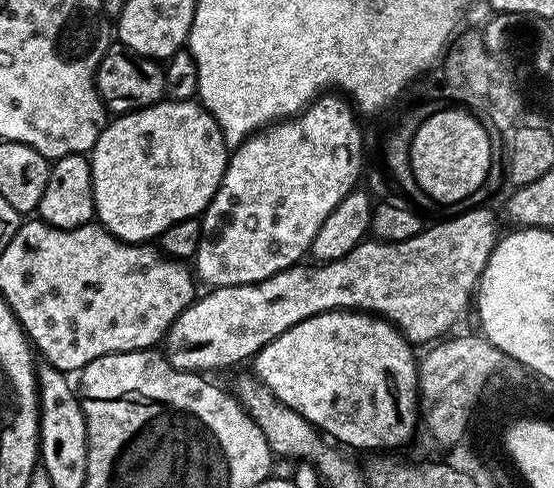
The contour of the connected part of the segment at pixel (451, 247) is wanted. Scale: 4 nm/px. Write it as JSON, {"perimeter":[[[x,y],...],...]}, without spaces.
{"perimeter":[[[482,205],[473,207],[469,210],[462,210],[461,215],[457,215],[454,219],[445,219],[442,223],[437,223],[434,227],[426,226],[415,237],[411,237],[407,241],[399,241],[398,243],[386,243],[376,237],[366,238],[359,245],[355,245],[355,249],[351,249],[351,253],[347,253],[343,257],[339,257],[330,263],[322,263],[313,265],[308,271],[305,265],[296,267],[288,267],[279,273],[275,273],[271,277],[267,277],[258,283],[244,283],[243,285],[235,285],[234,287],[214,287],[206,290],[200,297],[194,299],[193,304],[187,309],[183,309],[183,313],[179,313],[179,317],[175,317],[175,321],[169,327],[163,340],[163,354],[168,359],[170,365],[180,371],[196,371],[198,373],[210,373],[209,371],[221,371],[224,367],[233,367],[236,363],[252,360],[253,356],[259,354],[263,348],[271,341],[275,341],[275,337],[279,337],[283,333],[287,333],[287,329],[291,329],[295,325],[299,325],[299,321],[303,321],[312,315],[318,315],[324,311],[364,311],[374,315],[380,315],[383,319],[388,319],[398,331],[401,332],[404,339],[409,340],[410,344],[425,343],[432,344],[434,341],[440,340],[442,337],[448,336],[454,330],[453,326],[460,321],[465,315],[465,310],[470,310],[471,304],[475,299],[475,292],[480,281],[481,274],[484,271],[485,262],[491,257],[493,247],[499,240],[499,232],[497,233],[497,215],[493,211],[488,211],[489,207]]]}

